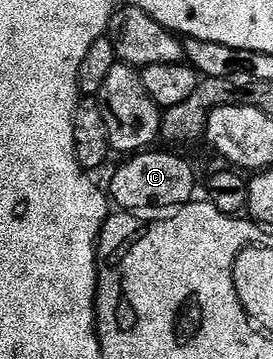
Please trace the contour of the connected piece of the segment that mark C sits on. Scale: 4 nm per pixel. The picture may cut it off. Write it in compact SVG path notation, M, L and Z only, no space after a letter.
M147 150L145 152L139 152L137 154L131 155L129 159L127 159L127 160L130 160L127 162L127 164L122 164L119 166L118 169L115 170L114 177L112 177L110 180L110 188L108 187L108 196L109 196L109 199L113 201L115 205L117 205L117 207L118 207L118 204L120 207L122 207L119 209L121 209L123 213L138 214L138 213L142 213L146 211L148 208L170 208L166 210L174 210L174 209L177 209L178 207L181 207L183 204L189 203L195 197L193 196L194 194L194 168L193 166L190 165L188 161L181 160L181 158L178 156L173 156L173 154L170 152L158 152L158 151L159 150Z

